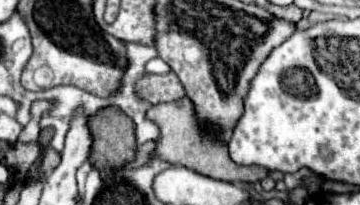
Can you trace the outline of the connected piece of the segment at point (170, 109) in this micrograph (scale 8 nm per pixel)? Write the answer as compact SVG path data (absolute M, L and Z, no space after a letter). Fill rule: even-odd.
M188 97L178 99L178 101L170 101L170 103L152 105L148 109L148 119L152 119L160 127L160 139L156 139L156 149L152 153L152 157L156 157L156 159L168 161L172 165L182 165L182 167L188 167L200 175L220 179L220 181L230 181L230 183L236 183L236 181L256 183L268 175L268 171L264 167L258 167L258 165L242 167L242 165L232 163L232 159L228 157L228 147L220 145L210 135L206 135L198 129L196 119L194 119L192 101Z

